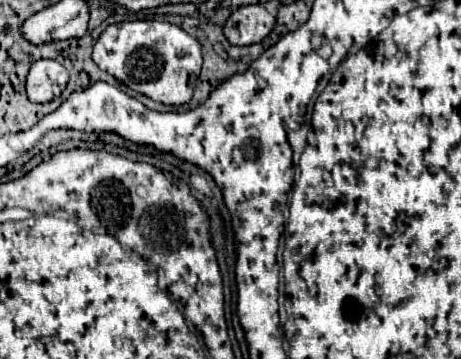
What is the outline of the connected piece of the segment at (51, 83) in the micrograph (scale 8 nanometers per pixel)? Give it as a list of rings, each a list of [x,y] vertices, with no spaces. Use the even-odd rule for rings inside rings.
[[[41,58],[33,62],[27,76],[27,96],[31,102],[49,102],[67,86],[69,74],[57,60]]]

